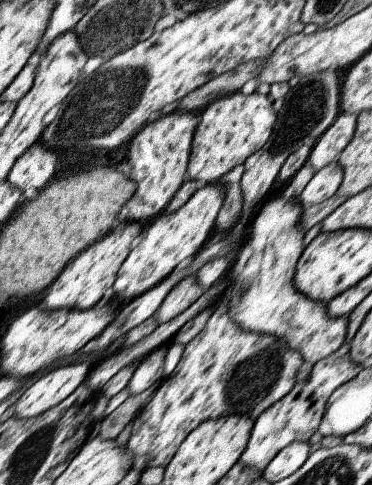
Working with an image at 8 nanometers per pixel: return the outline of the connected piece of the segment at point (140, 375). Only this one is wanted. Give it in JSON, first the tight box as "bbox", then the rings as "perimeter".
{"bbox":[129,345,168,395],"perimeter":[[[168,345],[155,349],[146,358],[141,360],[129,381],[129,395],[139,395],[152,387],[161,378],[164,369],[163,361],[168,351]]]}

